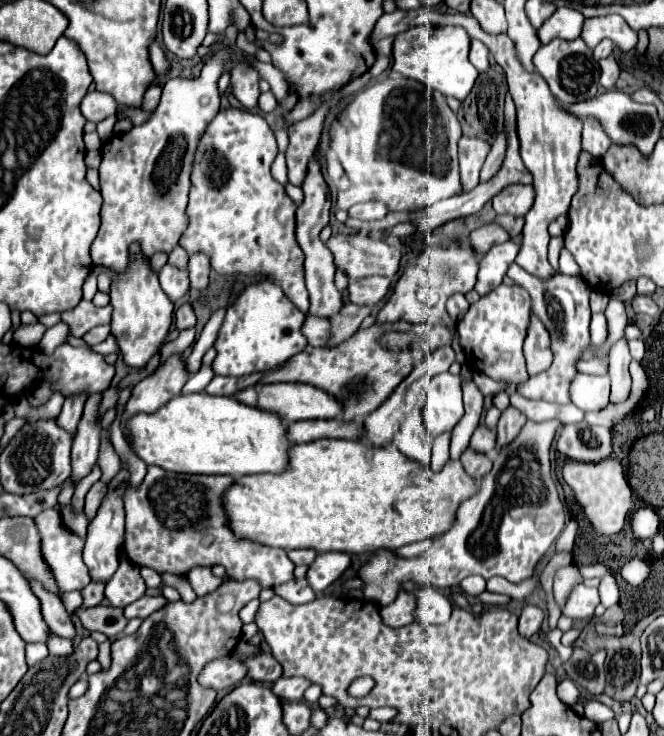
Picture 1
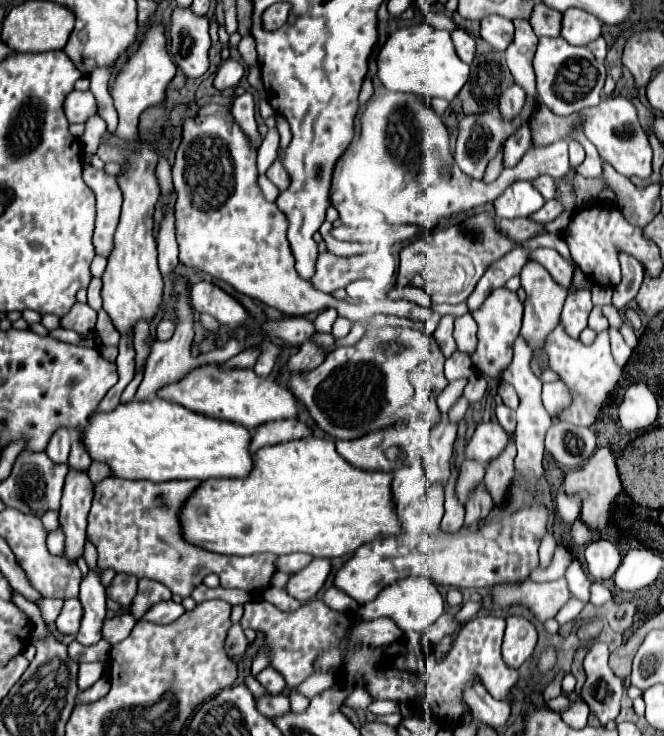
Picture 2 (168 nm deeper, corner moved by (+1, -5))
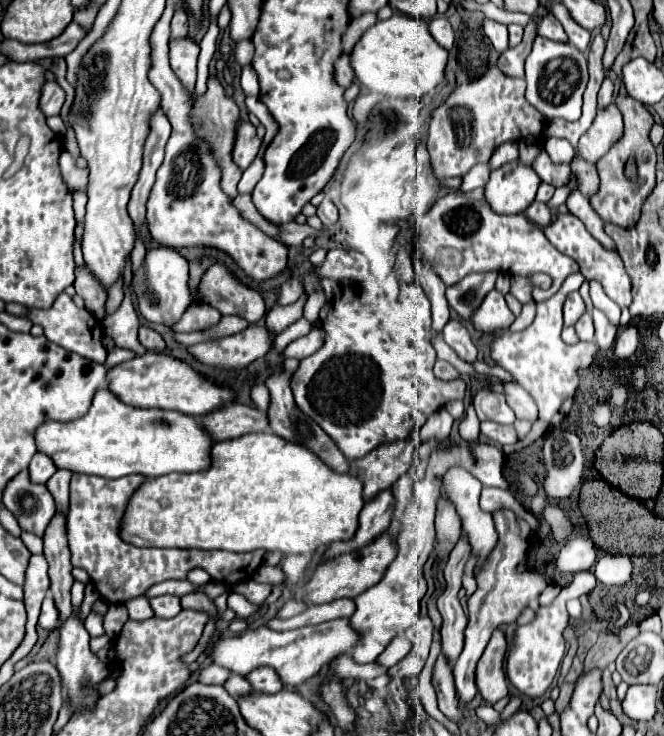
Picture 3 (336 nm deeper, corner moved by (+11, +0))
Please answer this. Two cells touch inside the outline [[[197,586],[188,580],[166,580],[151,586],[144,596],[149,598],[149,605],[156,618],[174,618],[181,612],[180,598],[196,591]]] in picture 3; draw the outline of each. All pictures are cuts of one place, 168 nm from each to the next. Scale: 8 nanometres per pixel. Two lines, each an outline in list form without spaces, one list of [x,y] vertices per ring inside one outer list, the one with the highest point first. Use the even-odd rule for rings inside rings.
[[[166,580],[165,582],[159,582],[159,584],[156,584],[155,586],[151,586],[144,596],[147,596],[151,600],[153,597],[157,596],[178,596],[178,598],[181,598],[181,596],[184,596],[185,594],[190,594],[191,592],[196,591],[197,586],[194,586],[194,584],[191,584],[188,580]]]
[[[170,595],[153,597],[149,600],[149,605],[151,605],[154,617],[164,619],[174,618],[182,609],[180,598]]]

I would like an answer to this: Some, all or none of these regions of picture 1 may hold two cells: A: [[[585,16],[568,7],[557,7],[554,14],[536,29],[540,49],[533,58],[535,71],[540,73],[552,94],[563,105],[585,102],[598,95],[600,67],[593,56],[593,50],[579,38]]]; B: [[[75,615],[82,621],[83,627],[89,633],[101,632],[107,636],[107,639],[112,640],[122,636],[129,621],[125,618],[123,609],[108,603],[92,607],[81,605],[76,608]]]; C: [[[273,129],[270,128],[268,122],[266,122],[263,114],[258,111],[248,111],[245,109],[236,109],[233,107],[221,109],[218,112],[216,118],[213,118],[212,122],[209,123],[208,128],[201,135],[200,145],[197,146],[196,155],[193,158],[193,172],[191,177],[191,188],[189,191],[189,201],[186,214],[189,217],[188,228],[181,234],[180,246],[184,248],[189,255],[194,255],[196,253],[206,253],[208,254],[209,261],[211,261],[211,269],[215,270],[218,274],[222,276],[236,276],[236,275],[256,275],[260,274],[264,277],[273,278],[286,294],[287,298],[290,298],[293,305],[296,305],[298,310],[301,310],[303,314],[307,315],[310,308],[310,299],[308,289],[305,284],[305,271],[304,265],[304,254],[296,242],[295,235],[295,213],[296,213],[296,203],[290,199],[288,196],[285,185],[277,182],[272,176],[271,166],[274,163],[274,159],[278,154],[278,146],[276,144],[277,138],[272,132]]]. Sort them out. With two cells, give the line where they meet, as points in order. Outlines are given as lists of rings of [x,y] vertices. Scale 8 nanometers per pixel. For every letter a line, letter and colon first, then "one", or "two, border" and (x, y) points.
A: two, border (578, 37), (570, 40), (555, 38), (540, 45)
B: one
C: one

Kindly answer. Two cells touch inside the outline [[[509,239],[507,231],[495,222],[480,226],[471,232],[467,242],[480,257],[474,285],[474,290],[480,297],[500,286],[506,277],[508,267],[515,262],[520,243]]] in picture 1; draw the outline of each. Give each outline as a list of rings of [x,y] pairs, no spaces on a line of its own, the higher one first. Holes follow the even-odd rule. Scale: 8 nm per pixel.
[[[495,222],[480,226],[477,230],[471,232],[468,243],[476,251],[478,257],[482,257],[492,246],[508,242],[510,236],[503,227],[498,226]]]
[[[513,240],[492,246],[491,250],[480,257],[479,270],[474,290],[481,296],[489,294],[494,288],[503,283],[508,267],[515,262],[520,250],[520,243]]]

